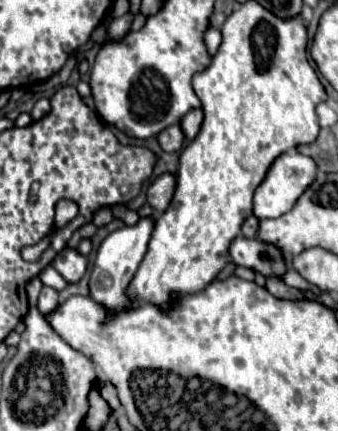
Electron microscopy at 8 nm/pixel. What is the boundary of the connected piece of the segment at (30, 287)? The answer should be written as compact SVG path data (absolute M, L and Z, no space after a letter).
M35 277L35 279L31 279L31 281L27 283L27 295L29 295L29 305L31 305L31 307L37 305L37 297L39 297L41 287L43 287L43 283L39 281L39 277Z

